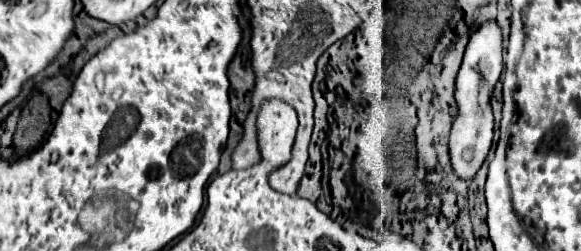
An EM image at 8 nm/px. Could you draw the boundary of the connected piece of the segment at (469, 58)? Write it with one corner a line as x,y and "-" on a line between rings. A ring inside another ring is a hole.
485,20
469,38
469,44
463,54
463,62
457,76
455,98
459,104
459,114
453,122
449,150
451,166
459,178
471,180
479,166
483,164
493,138
493,112
491,112
491,94
503,70
503,46
501,46
501,28
497,20

